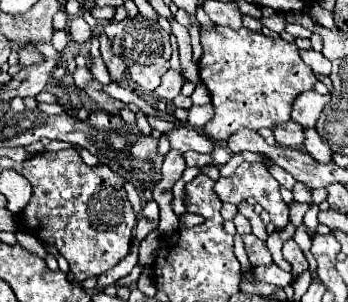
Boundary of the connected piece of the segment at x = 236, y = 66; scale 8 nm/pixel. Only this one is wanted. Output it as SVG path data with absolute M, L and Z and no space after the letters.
M216 25L212 29L202 29L200 31L200 41L202 41L202 59L200 59L200 79L210 91L212 107L214 107L214 117L202 127L202 131L218 143L228 141L232 133L238 129L260 129L260 127L270 127L280 125L284 121L290 121L292 111L292 101L302 93L302 91L312 91L318 81L312 69L304 65L300 59L300 51L296 43L286 43L284 39L270 39L262 33L248 31L246 27L240 27L238 31L230 27Z

